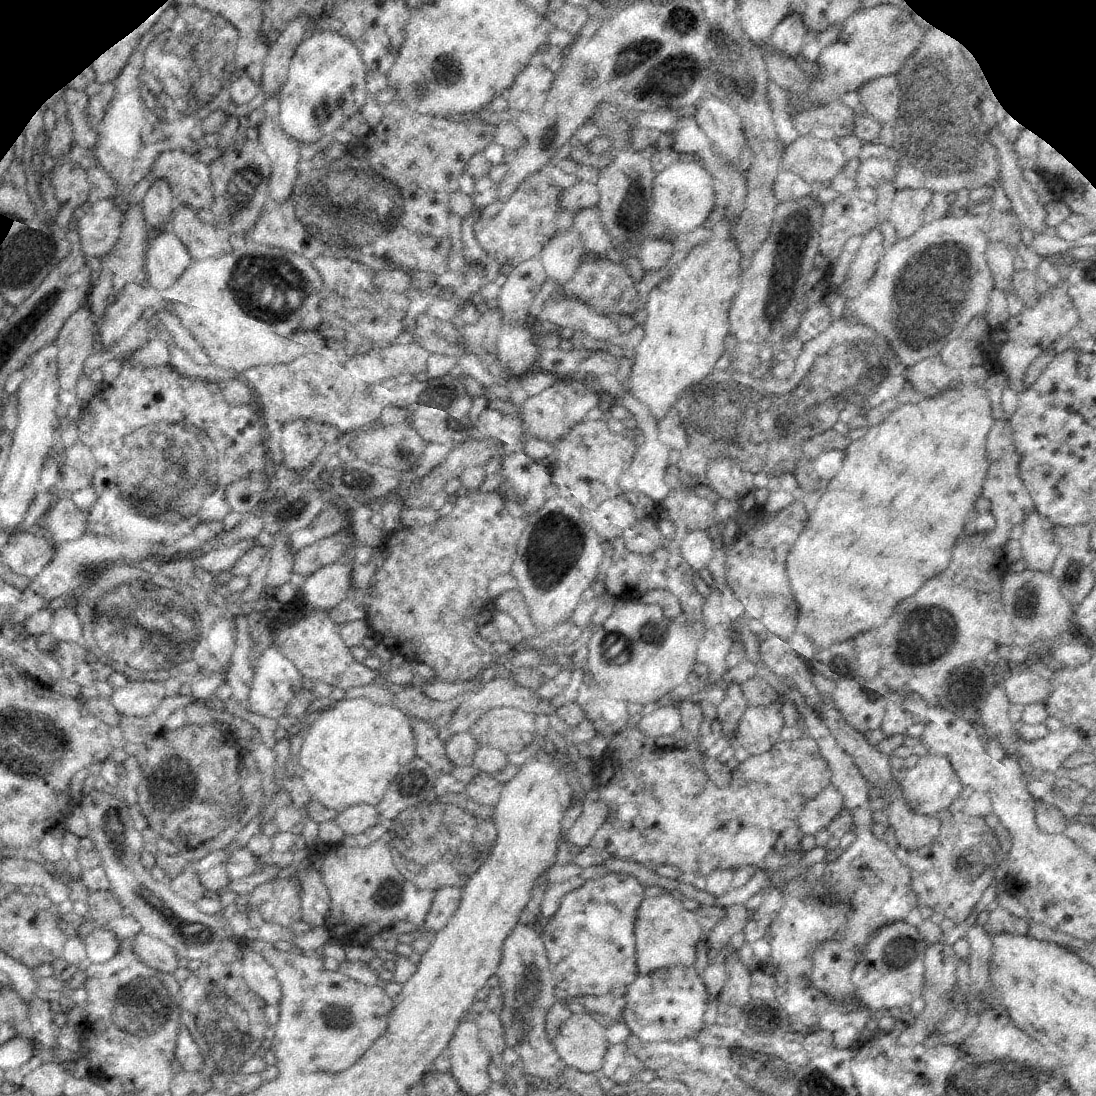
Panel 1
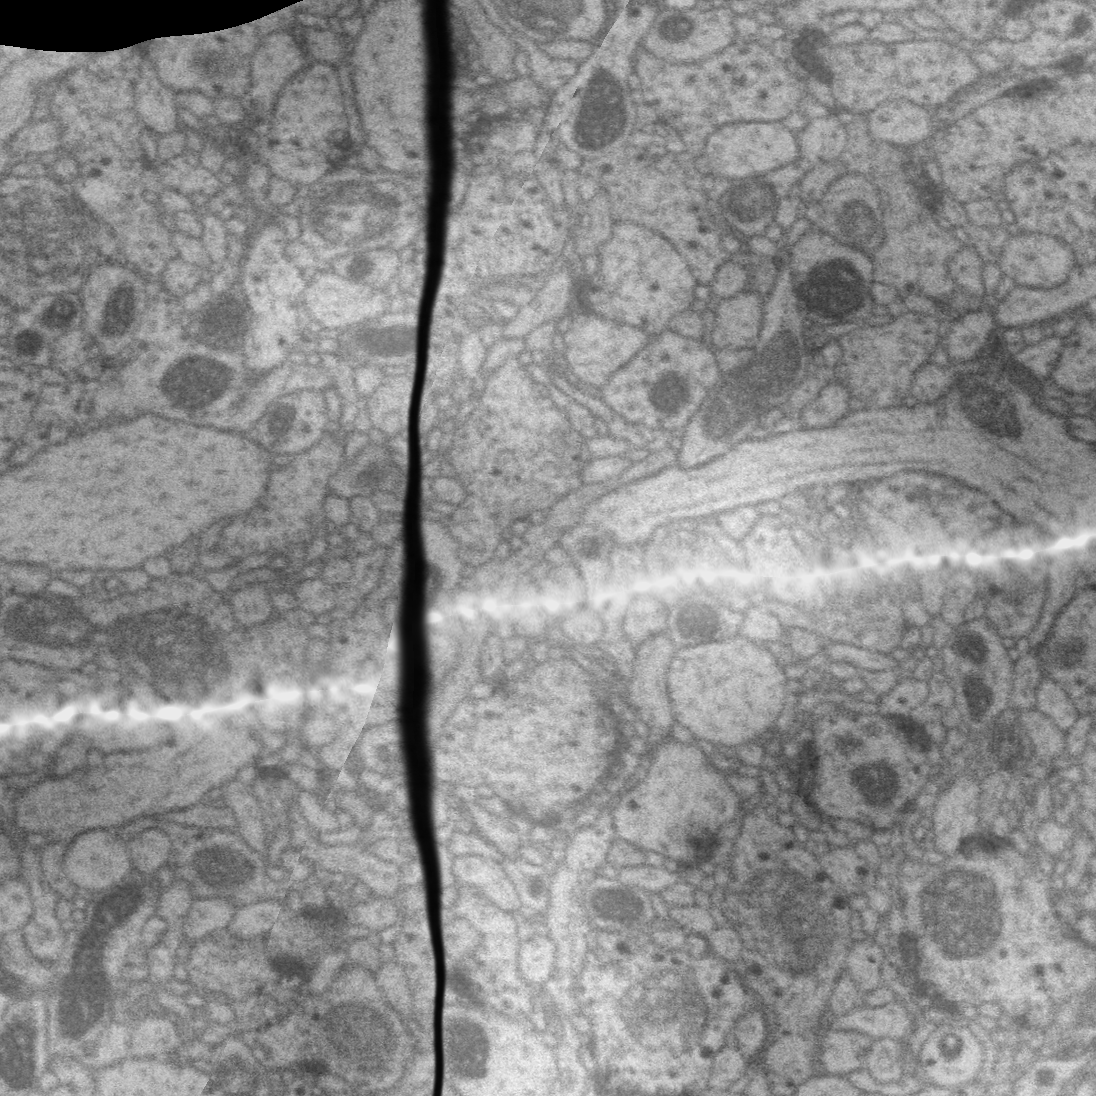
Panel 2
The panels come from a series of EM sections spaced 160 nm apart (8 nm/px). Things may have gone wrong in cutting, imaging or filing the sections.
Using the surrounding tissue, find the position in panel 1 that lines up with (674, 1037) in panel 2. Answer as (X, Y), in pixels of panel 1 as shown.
(147, 463)

